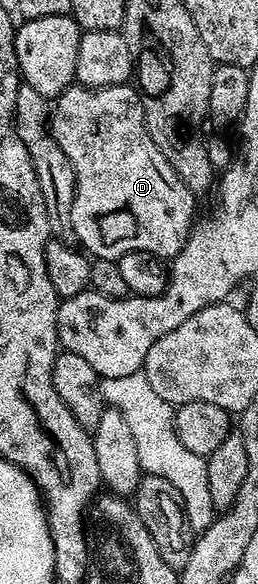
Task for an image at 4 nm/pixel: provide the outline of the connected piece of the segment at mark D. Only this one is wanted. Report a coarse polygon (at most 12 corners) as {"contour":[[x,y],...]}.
{"contour":[[131,84],[69,85],[52,138],[93,258],[180,254],[197,198]]}

